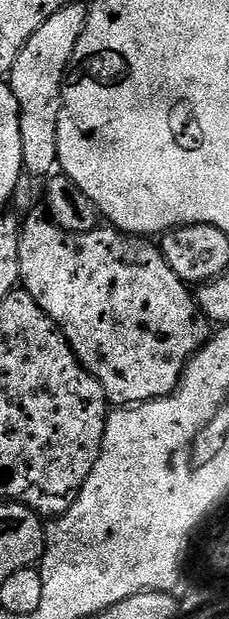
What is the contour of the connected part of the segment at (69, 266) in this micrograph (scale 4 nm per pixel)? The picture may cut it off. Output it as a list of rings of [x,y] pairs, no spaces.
[[[25,216],[20,230],[18,259],[22,263],[22,288],[56,322],[86,372],[98,379],[109,402],[116,407],[131,407],[173,393],[190,358],[210,336],[210,322],[189,286],[170,271],[170,263],[166,263],[153,242],[152,245],[148,242],[151,240],[129,240],[125,234],[108,227],[97,228],[95,233],[67,233],[51,217],[36,216]]]

